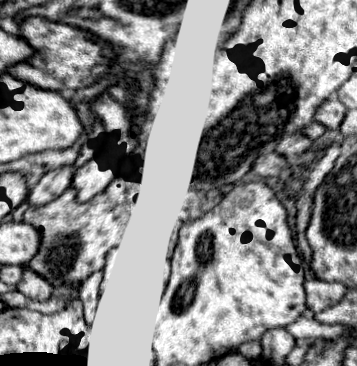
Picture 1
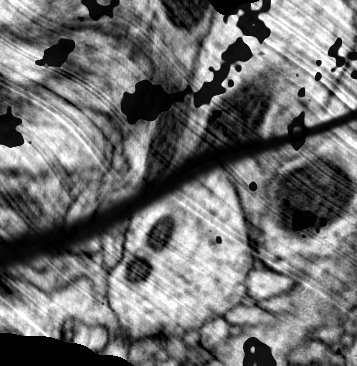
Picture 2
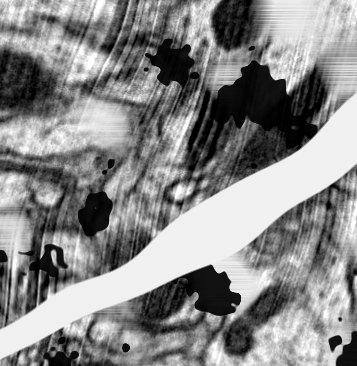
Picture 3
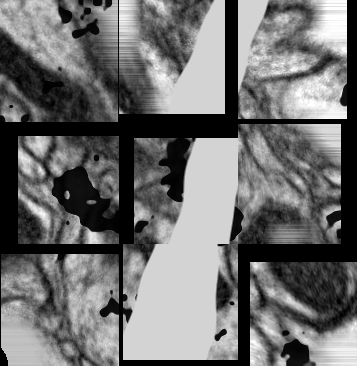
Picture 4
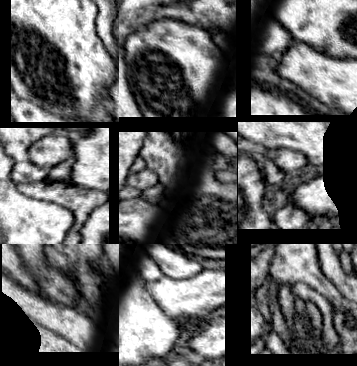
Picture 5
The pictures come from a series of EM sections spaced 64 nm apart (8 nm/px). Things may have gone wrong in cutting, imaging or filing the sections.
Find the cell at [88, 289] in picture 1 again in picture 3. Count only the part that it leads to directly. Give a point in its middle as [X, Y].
[200, 336]

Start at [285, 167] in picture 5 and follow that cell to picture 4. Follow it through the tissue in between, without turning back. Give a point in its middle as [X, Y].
[336, 176]

